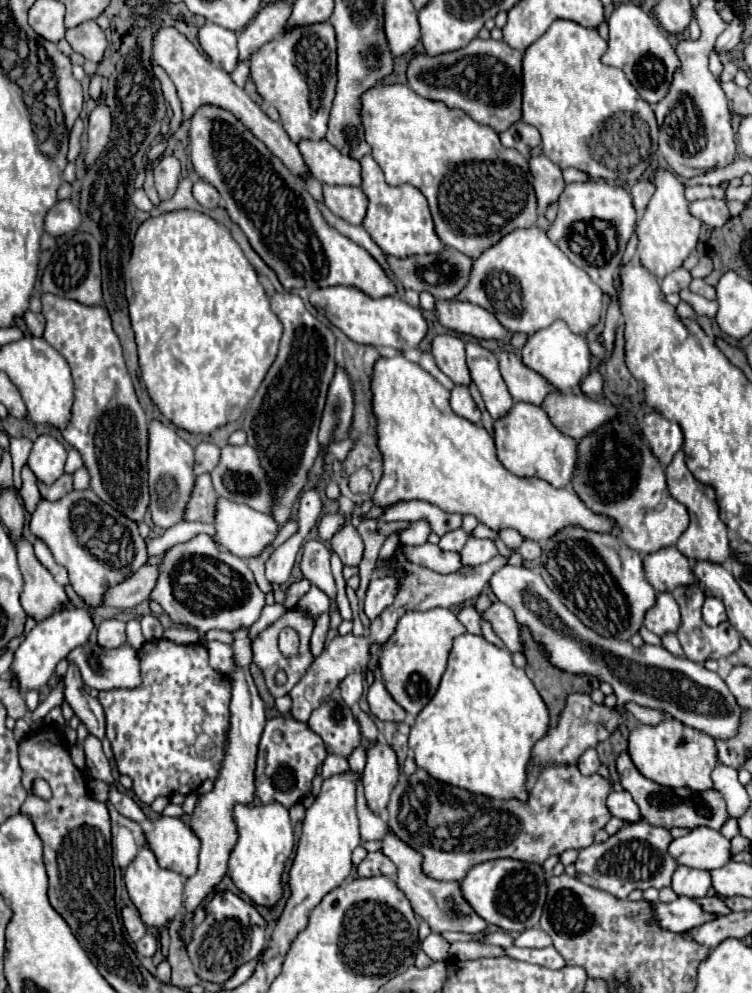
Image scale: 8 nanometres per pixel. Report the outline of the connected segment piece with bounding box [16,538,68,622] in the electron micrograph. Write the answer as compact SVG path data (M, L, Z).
M22 538L16 546L18 550L18 564L24 576L24 590L22 590L22 606L26 614L42 622L52 614L68 608L68 596L64 586L60 586L52 574L36 560L32 544Z

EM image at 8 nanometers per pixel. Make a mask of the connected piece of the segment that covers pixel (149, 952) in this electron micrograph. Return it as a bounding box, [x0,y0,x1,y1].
[136,934,158,956]

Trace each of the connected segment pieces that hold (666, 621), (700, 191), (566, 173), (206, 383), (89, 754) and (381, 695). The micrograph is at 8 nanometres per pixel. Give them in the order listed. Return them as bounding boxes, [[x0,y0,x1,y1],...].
[[644,592,680,636],[686,186,716,202],[562,168,589,185],[126,210,282,434],[82,736,114,786],[368,672,406,722]]

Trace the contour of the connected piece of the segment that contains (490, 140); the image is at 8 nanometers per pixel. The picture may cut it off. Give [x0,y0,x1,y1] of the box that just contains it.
[362,84,538,258]

